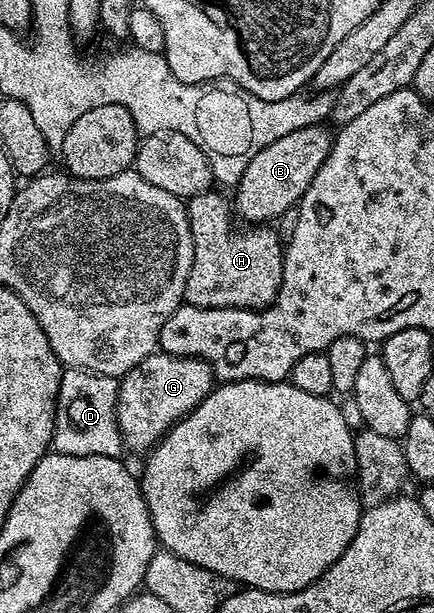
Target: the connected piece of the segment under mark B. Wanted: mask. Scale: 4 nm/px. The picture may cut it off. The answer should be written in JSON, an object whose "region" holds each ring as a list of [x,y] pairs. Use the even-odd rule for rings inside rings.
{"region":[[[320,123],[303,126],[303,130],[291,130],[291,134],[283,134],[279,142],[263,146],[263,150],[247,162],[247,170],[243,170],[241,180],[235,185],[234,192],[237,193],[231,196],[236,215],[241,215],[246,225],[268,225],[285,210],[301,203],[307,186],[311,186],[311,178],[315,178],[315,174],[319,174],[319,166],[327,162],[327,154],[333,145],[334,133],[325,127]]]}

